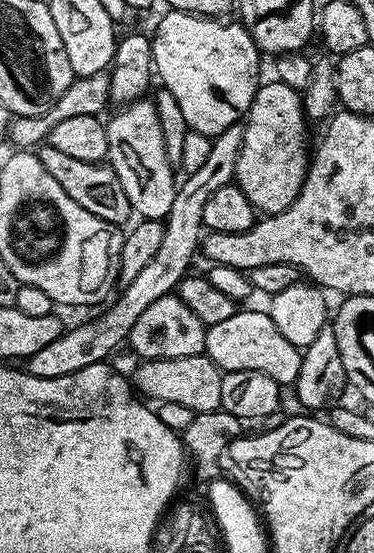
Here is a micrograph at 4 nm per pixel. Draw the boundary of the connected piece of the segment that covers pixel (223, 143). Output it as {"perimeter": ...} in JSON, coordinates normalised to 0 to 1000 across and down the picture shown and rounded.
{"perimeter":[[[650,224],[604,230],[578,248],[567,250],[561,282],[551,286],[551,297],[500,320],[473,336],[465,365],[449,391],[441,392],[439,418],[430,445],[422,456],[390,483],[369,494],[358,512],[329,517],[326,528],[310,548],[251,580],[193,590],[163,602],[158,613],[144,615],[131,626],[112,627],[72,647],[70,671],[102,684],[152,684],[163,678],[195,676],[219,664],[246,662],[257,655],[281,655],[289,642],[324,620],[340,615],[372,570],[401,555],[417,541],[452,535],[476,517],[484,505],[500,499],[513,468],[529,458],[535,438],[545,421],[540,396],[543,376],[551,363],[586,338],[623,333],[631,318],[631,297],[636,280],[647,269]]]}

